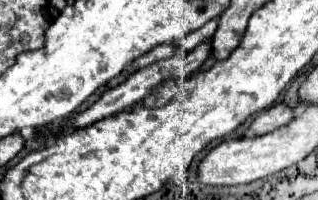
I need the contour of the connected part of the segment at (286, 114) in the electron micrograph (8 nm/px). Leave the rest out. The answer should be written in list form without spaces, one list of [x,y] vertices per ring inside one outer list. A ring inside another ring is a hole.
[[[279,102],[267,110],[263,110],[251,124],[251,132],[255,136],[261,136],[261,134],[267,134],[267,132],[273,132],[275,128],[283,126],[285,122],[289,122],[293,118],[293,108],[289,108],[287,104]]]

